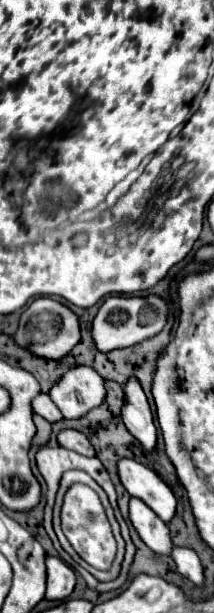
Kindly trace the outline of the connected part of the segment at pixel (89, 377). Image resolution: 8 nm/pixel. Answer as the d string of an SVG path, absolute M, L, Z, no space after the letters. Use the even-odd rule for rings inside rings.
M90 366L70 368L48 392L64 418L80 418L106 398L106 380Z

